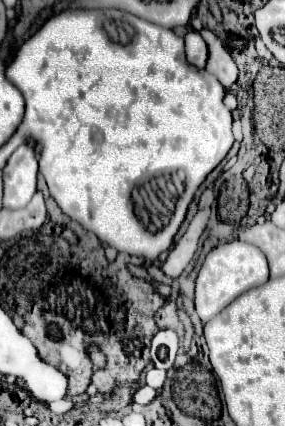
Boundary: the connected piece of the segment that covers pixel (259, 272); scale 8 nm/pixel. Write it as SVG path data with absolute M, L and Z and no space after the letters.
M229 241L223 245L217 245L215 249L209 251L209 255L205 257L197 279L195 279L195 311L201 317L203 323L207 323L209 319L213 319L217 313L221 313L231 301L235 301L241 293L265 283L269 279L269 267L267 267L267 259L265 255L249 245L249 243L241 243L241 241Z

